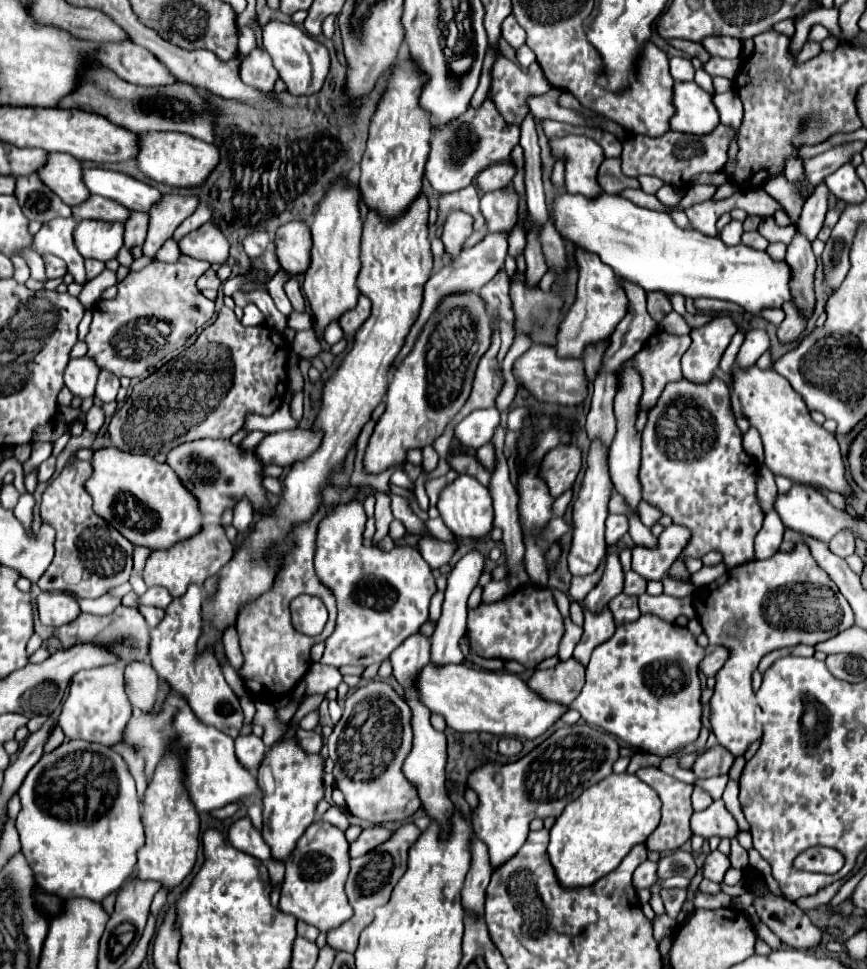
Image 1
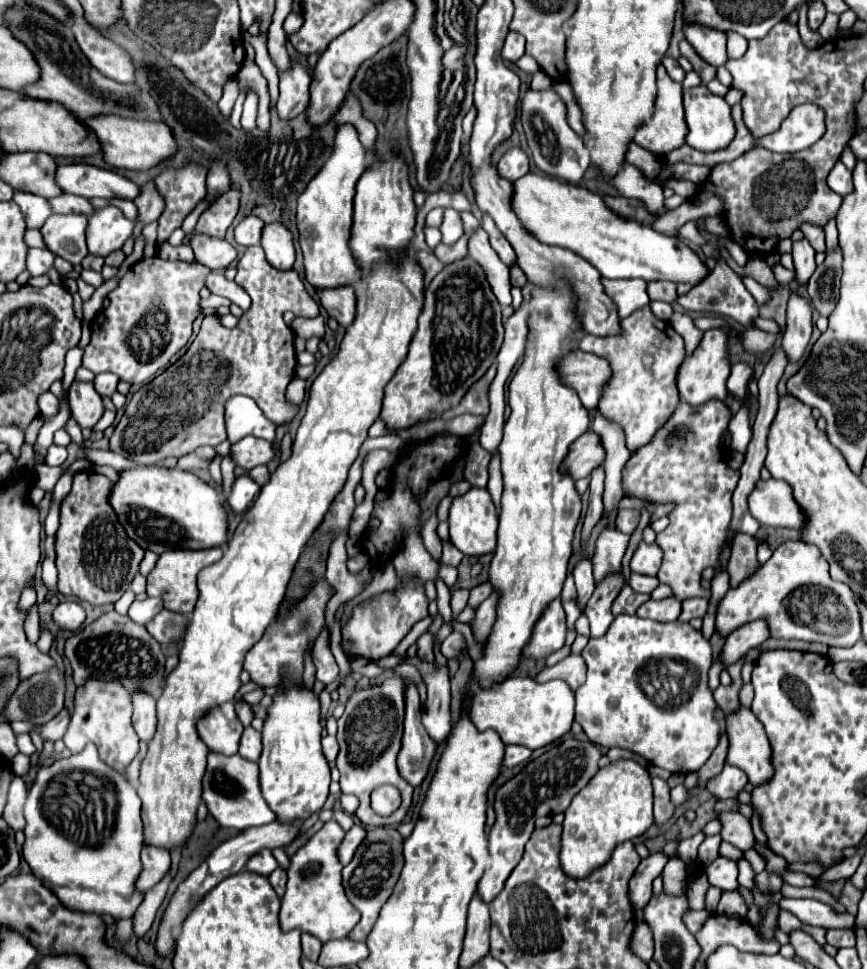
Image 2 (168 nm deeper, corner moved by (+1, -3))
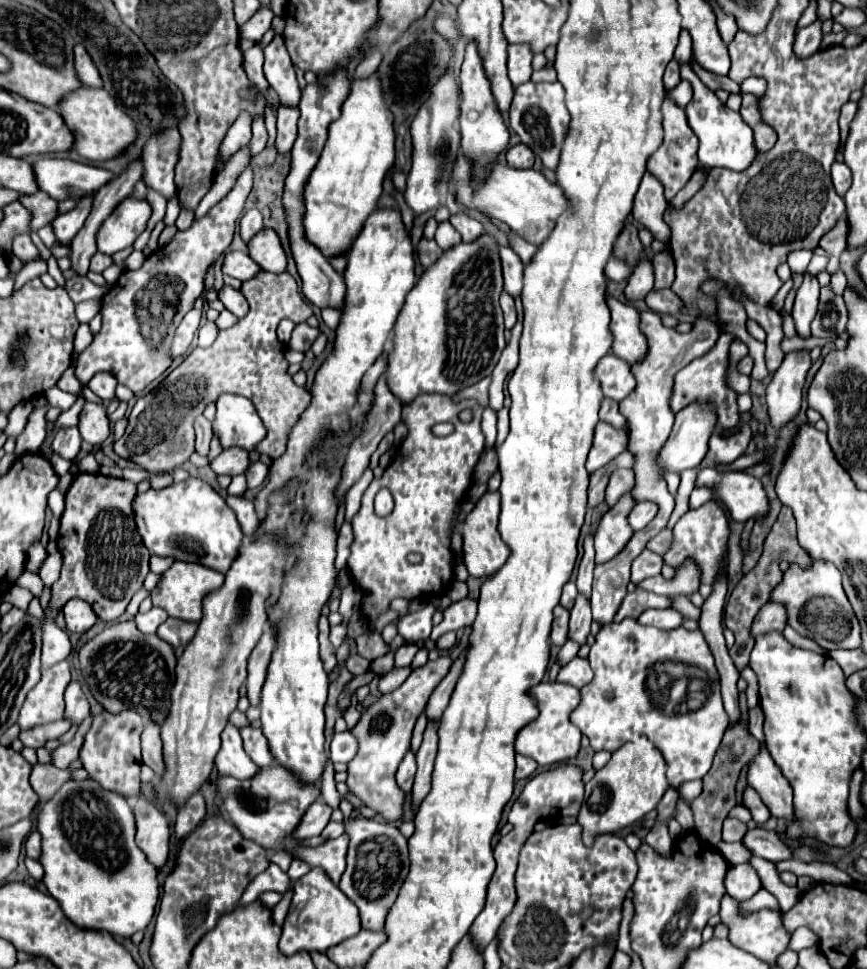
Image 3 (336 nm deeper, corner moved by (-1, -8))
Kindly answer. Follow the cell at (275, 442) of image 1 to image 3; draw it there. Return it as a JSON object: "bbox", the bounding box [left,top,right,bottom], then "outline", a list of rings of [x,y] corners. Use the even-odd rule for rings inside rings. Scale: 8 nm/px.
{"bbox":[211,448,249,476],"outline":[[[227,448],[223,450],[213,462],[211,462],[211,468],[215,474],[229,474],[229,476],[235,476],[235,474],[241,474],[249,468],[249,452],[243,450],[243,448]]]}

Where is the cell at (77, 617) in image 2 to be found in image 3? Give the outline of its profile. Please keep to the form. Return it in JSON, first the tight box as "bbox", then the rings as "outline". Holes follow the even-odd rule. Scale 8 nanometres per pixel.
{"bbox":[63,600,97,634],"outline":[[[69,600],[63,608],[63,614],[67,620],[67,628],[71,632],[79,632],[79,634],[87,632],[97,620],[93,608],[83,600]]]}

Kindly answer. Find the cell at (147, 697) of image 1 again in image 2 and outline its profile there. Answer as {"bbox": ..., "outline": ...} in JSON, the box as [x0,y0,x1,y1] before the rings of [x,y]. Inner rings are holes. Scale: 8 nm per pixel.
{"bbox":[133,693,157,741],"outline":[[[133,693],[133,727],[137,729],[141,741],[149,741],[155,733],[155,703],[157,699],[149,693]]]}

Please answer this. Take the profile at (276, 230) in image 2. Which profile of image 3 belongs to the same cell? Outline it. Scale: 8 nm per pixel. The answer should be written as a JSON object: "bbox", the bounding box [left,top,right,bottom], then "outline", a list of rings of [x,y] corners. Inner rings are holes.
{"bbox":[247,228,287,272],"outline":[[[263,228],[251,242],[247,244],[251,260],[255,260],[263,270],[267,272],[285,272],[287,268],[287,256],[281,248],[279,236],[273,228]]]}

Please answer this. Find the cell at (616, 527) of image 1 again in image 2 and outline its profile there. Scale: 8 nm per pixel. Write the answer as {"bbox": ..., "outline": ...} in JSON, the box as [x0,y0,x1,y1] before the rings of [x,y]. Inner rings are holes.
{"bbox":[615,509,639,535],"outline":[[[619,509],[617,519],[615,519],[615,527],[617,527],[621,533],[631,535],[631,533],[637,529],[637,523],[639,523],[639,511]]]}

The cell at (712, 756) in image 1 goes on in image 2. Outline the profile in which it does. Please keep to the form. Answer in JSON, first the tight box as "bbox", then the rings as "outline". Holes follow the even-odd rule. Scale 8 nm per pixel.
{"bbox":[705,763,747,799],"outline":[[[725,763],[721,773],[717,777],[711,777],[705,785],[705,789],[715,795],[715,797],[721,797],[721,799],[733,799],[747,783],[747,777],[745,773],[741,773],[741,769]]]}

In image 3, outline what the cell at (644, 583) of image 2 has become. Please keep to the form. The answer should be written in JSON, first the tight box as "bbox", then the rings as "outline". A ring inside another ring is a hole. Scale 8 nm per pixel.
{"bbox":[639,558,701,596],"outline":[[[687,558],[683,566],[675,568],[675,576],[671,580],[665,580],[663,576],[655,576],[641,582],[639,586],[661,596],[675,596],[675,594],[691,596],[699,590],[699,584],[701,584],[701,570],[693,558]]]}

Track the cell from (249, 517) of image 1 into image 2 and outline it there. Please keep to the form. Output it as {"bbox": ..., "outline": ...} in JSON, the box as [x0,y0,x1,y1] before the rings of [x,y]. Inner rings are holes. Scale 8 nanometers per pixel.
{"bbox":[229,477,261,513],"outline":[[[237,477],[235,485],[233,485],[233,493],[229,497],[229,507],[233,509],[233,513],[241,513],[245,511],[257,497],[257,493],[261,491],[261,487],[251,479],[251,477]]]}

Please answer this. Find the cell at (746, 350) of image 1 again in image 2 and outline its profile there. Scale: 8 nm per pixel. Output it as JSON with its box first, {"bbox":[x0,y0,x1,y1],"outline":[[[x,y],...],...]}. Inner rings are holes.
{"bbox":[727,361,753,399],"outline":[[[739,361],[731,367],[731,375],[727,381],[727,389],[735,393],[739,399],[745,399],[747,395],[747,383],[753,377],[753,367],[749,367],[745,361]]]}

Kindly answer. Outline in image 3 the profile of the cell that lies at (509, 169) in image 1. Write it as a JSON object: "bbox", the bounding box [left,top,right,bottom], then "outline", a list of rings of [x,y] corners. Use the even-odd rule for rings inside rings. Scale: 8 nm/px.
{"bbox":[507,144,535,168],"outline":[[[517,144],[507,152],[507,164],[513,168],[531,168],[535,162],[535,154],[529,146]]]}

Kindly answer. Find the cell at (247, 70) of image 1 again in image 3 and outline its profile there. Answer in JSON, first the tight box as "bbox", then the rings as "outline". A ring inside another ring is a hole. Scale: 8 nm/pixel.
{"bbox":[219,114,251,162],"outline":[[[241,114],[233,122],[233,126],[229,128],[227,136],[221,142],[221,150],[219,150],[221,160],[227,162],[227,158],[231,158],[231,154],[235,154],[235,150],[243,148],[249,140],[251,140],[251,118],[249,118],[249,114]]]}

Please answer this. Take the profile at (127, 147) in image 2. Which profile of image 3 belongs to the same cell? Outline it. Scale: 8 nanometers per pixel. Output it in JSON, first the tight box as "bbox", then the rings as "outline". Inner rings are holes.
{"bbox":[57,88,135,162],"outline":[[[79,88],[67,94],[63,102],[59,102],[57,112],[65,120],[67,128],[75,136],[73,150],[93,162],[103,162],[119,156],[129,142],[135,140],[135,122],[119,108],[115,106],[115,100],[101,88]]]}

